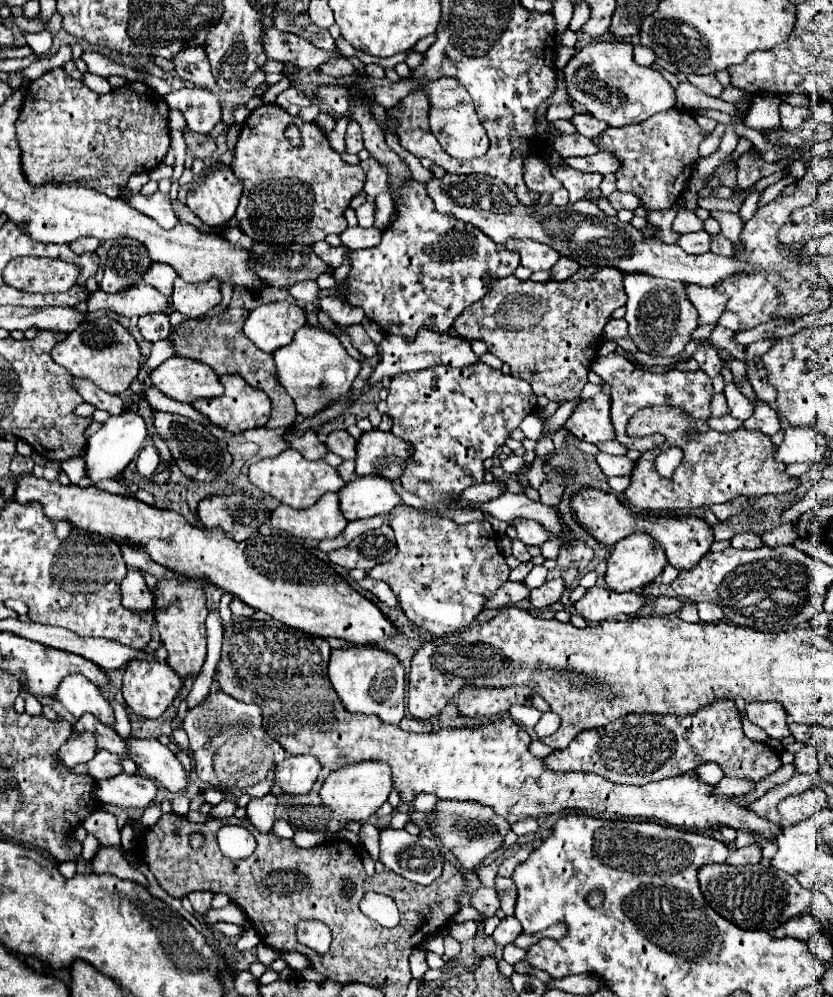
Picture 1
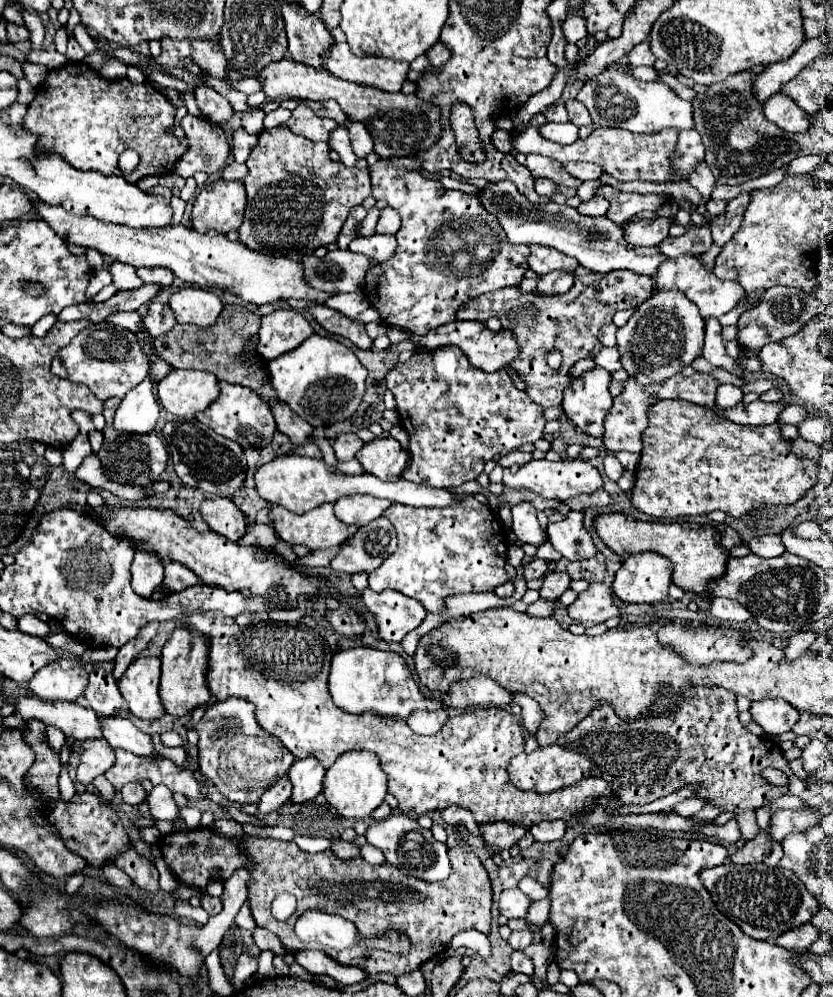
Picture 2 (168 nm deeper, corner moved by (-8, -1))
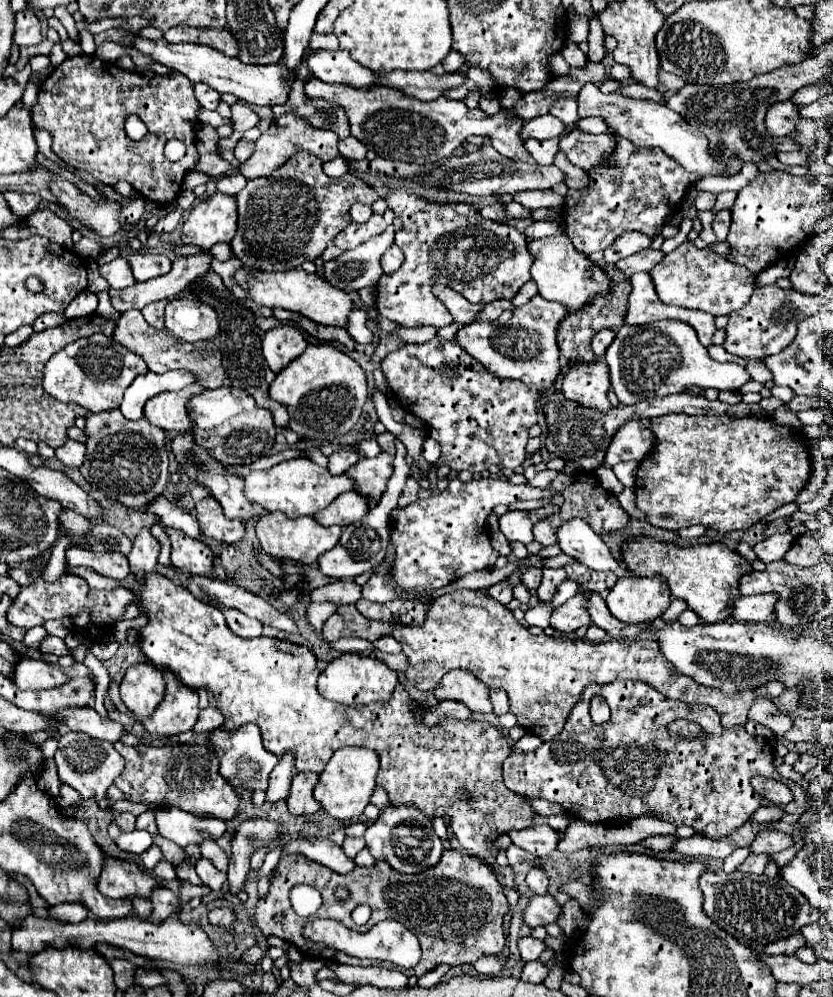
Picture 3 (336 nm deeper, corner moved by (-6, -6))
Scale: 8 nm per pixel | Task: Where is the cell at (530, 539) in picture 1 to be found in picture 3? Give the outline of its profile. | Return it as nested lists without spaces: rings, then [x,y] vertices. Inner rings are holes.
[[[548,504],[544,508],[534,508],[534,510],[508,510],[504,516],[500,516],[500,530],[510,542],[528,544],[534,540],[532,526],[542,518],[556,514],[558,510],[560,506],[556,504]]]

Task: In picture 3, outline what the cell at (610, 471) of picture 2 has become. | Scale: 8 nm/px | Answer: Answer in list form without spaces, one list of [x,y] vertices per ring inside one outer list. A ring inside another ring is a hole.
[[[604,464],[596,470],[596,478],[598,478],[598,482],[600,482],[608,492],[612,492],[612,494],[618,494],[618,492],[624,490],[624,486],[620,484],[620,480],[618,480],[616,474],[612,472],[612,468],[608,468],[608,466],[604,466]]]

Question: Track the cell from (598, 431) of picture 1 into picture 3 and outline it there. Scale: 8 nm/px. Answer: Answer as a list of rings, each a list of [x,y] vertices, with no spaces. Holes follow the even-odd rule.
[[[604,360],[570,366],[562,380],[564,380],[562,392],[566,400],[572,400],[582,408],[592,408],[600,412],[612,408],[612,404],[606,398],[610,390],[610,374],[608,364]]]

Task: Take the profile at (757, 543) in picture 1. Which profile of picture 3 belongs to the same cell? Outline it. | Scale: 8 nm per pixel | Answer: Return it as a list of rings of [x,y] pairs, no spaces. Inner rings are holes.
[[[790,532],[774,534],[774,536],[758,542],[758,544],[754,546],[754,552],[756,552],[756,556],[758,556],[764,564],[768,564],[768,562],[774,562],[774,560],[782,560],[784,554],[790,550],[792,542],[794,542],[794,536],[792,536]]]

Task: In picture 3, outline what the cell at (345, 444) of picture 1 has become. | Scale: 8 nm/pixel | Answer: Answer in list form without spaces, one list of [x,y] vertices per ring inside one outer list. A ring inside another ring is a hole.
[[[336,450],[328,460],[328,470],[332,474],[344,474],[352,464],[356,464],[360,456],[356,452],[350,452],[350,450]]]

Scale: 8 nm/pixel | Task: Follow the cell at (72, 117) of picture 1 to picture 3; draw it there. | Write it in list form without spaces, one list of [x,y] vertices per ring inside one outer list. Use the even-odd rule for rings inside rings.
[[[80,54],[66,58],[44,80],[32,108],[32,124],[52,134],[52,150],[68,166],[84,170],[104,184],[126,180],[146,200],[166,206],[182,192],[184,174],[198,158],[192,138],[192,130],[198,126],[198,106],[192,82],[180,72],[170,78],[156,76],[148,82],[136,72],[122,70],[96,56]],[[128,114],[140,116],[146,128],[158,128],[158,134],[148,132],[138,142],[126,138],[124,120]],[[170,138],[178,138],[186,144],[184,160],[168,162],[164,158],[164,144]]]

